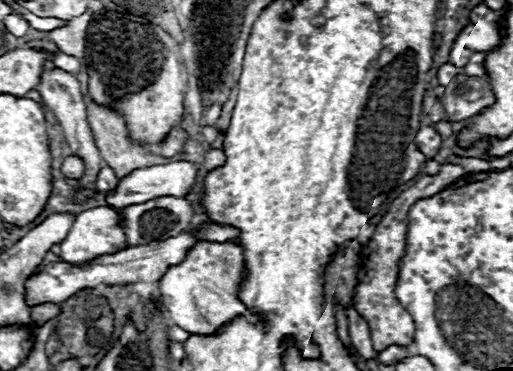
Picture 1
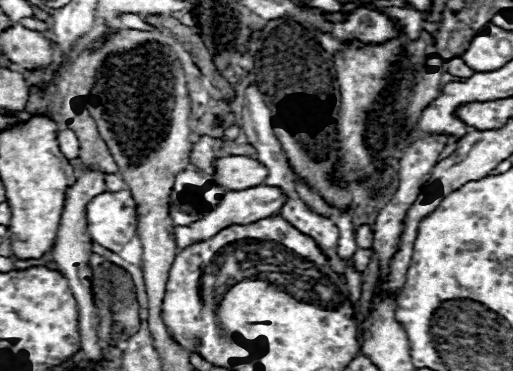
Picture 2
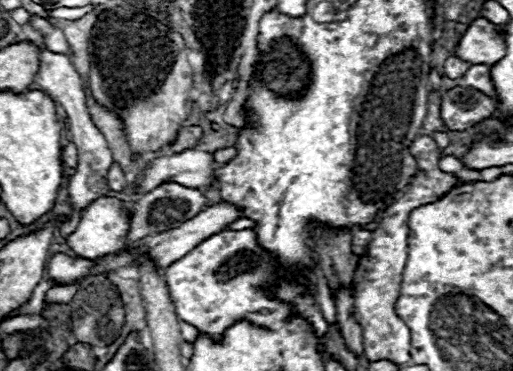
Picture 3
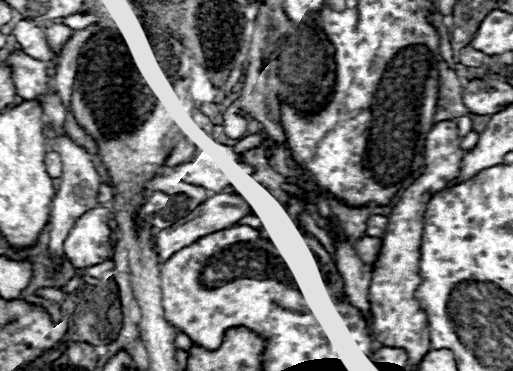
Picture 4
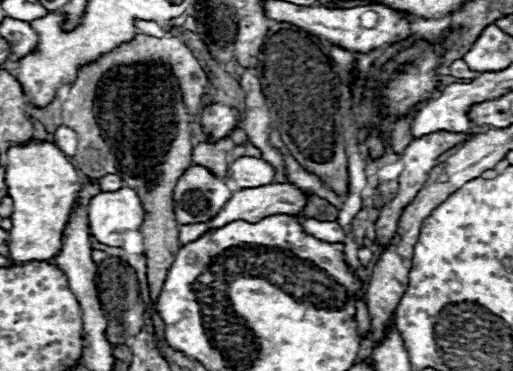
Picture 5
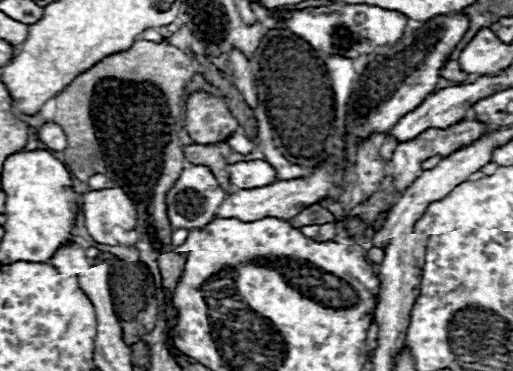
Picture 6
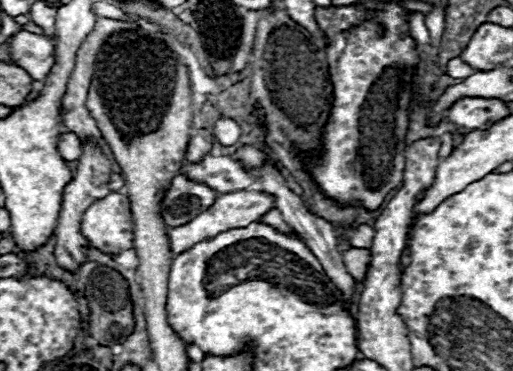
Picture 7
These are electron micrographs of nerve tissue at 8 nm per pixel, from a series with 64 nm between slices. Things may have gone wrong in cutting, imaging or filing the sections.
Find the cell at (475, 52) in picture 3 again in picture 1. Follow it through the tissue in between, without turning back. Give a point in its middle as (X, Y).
(483, 32)

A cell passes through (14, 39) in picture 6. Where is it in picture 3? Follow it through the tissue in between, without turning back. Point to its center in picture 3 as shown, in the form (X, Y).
(56, 75)

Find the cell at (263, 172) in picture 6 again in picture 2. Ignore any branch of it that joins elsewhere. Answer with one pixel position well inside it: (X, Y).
(234, 172)

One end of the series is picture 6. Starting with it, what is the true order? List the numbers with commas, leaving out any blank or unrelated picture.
6, 5, 2, 7, 4, 3, 1

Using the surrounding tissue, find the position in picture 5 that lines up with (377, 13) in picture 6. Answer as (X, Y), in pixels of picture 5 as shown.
(386, 13)

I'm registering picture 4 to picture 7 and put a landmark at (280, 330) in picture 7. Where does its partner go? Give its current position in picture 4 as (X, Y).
(276, 328)

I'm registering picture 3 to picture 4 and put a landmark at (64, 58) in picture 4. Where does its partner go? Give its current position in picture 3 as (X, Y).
(79, 45)

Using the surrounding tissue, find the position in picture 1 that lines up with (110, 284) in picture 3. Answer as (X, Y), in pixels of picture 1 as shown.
(105, 293)

